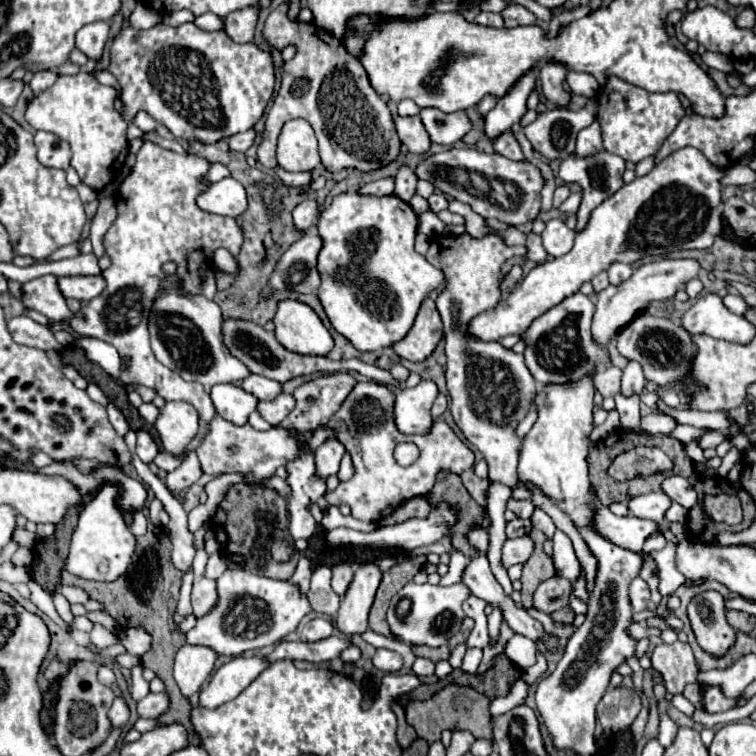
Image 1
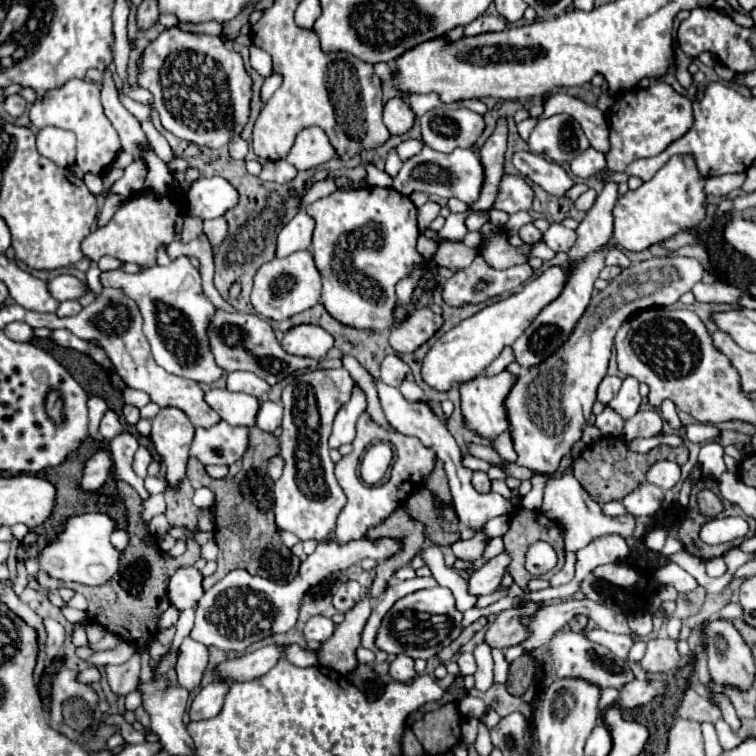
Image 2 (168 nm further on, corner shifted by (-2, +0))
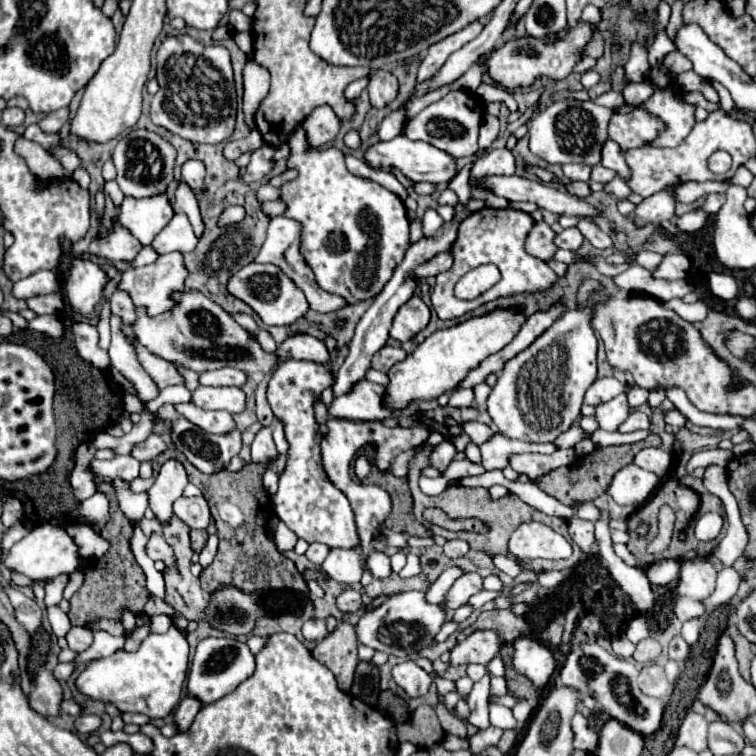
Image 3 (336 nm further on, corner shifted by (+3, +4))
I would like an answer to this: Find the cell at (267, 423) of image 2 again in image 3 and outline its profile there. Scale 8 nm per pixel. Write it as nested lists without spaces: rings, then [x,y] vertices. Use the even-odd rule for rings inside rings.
[[[264,427],[254,443],[252,443],[252,463],[258,463],[258,465],[268,465],[270,461],[276,459],[276,445],[272,441],[272,429],[270,427]]]

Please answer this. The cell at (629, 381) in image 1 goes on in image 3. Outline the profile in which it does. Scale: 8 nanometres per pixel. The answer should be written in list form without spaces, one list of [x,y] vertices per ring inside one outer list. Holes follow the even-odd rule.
[[[620,393],[612,401],[600,403],[596,407],[596,415],[594,417],[596,417],[600,429],[616,431],[626,421],[628,415],[630,415],[630,407],[628,407],[628,401],[626,401],[626,393]]]

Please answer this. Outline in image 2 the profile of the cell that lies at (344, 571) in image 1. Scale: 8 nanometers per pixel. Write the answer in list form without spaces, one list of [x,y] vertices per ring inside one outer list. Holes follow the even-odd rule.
[[[345,581],[345,583],[341,583],[339,587],[333,589],[333,595],[331,595],[333,597],[333,607],[337,611],[345,613],[361,599],[363,593],[365,591],[363,591],[363,587],[357,581]]]

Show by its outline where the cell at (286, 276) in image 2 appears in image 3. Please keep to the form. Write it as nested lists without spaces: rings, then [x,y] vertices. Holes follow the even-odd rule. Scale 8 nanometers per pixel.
[[[248,263],[242,267],[238,273],[234,273],[228,279],[226,291],[234,295],[236,299],[244,301],[250,305],[258,317],[264,321],[264,325],[292,325],[296,319],[304,317],[308,311],[308,301],[304,293],[288,279],[276,265],[258,265],[258,263]]]

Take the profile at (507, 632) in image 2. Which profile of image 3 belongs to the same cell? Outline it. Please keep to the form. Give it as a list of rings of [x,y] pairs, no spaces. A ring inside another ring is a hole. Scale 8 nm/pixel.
[[[476,631],[466,641],[458,643],[450,651],[450,663],[448,665],[470,665],[470,663],[488,665],[488,661],[498,655],[500,647],[502,647],[502,643],[500,643],[498,633]]]

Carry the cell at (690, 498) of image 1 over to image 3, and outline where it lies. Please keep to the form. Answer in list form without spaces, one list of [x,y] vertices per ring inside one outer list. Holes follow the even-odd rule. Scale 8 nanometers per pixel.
[[[648,447],[648,449],[642,449],[636,453],[634,457],[634,463],[642,469],[648,469],[648,471],[654,471],[656,475],[664,477],[670,469],[670,463],[672,463],[672,457],[670,457],[670,451],[666,449],[660,449],[660,447]]]

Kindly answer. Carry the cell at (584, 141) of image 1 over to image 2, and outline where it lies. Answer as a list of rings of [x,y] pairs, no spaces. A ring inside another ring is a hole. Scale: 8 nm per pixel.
[[[593,147],[585,149],[577,159],[571,161],[571,171],[577,175],[577,177],[591,177],[595,175],[597,171],[601,171],[605,167],[605,155]]]

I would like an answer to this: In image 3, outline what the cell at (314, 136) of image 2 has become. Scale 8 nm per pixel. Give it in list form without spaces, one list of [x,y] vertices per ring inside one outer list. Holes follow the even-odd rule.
[[[322,105],[322,107],[314,109],[306,117],[306,121],[302,125],[306,129],[306,137],[308,137],[308,143],[312,147],[326,145],[340,131],[340,119],[336,117],[336,113],[332,111],[332,107],[328,107],[328,105]]]

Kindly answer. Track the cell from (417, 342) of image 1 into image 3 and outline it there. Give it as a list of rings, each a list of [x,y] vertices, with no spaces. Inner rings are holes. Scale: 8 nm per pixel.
[[[414,295],[408,303],[404,303],[398,309],[398,313],[392,321],[390,335],[398,341],[408,341],[416,333],[420,333],[428,325],[428,321],[430,321],[430,309],[418,295]]]

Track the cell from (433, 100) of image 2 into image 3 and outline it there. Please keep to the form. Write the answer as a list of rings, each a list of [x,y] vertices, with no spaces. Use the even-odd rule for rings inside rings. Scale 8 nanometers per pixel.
[[[474,21],[472,25],[466,25],[460,33],[448,35],[442,43],[432,45],[432,47],[428,49],[424,61],[420,64],[420,69],[418,69],[418,81],[431,79],[454,51],[458,51],[458,49],[464,47],[468,41],[472,41],[474,37],[478,37],[480,31],[482,31],[482,23]]]

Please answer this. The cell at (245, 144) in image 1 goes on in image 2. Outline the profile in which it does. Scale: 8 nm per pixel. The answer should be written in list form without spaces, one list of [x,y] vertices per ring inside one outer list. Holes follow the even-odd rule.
[[[235,137],[231,143],[229,143],[229,155],[233,159],[245,159],[249,151],[249,143],[243,139],[243,137]]]

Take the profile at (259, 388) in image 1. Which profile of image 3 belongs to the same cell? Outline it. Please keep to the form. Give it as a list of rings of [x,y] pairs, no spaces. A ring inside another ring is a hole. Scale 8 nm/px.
[[[224,367],[216,371],[204,371],[200,375],[200,385],[212,385],[212,387],[242,387],[246,383],[246,373],[240,369]]]

